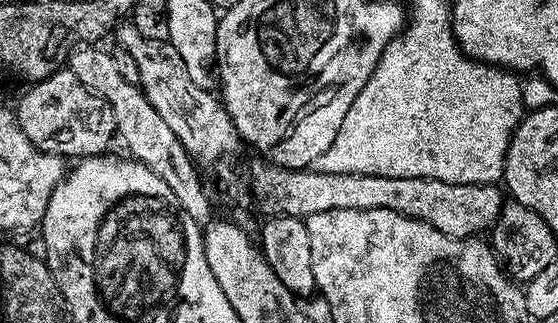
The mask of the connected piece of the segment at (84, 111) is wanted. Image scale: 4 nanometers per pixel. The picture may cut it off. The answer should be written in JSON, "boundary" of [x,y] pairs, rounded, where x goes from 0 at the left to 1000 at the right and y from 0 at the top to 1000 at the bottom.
{"boundary":[[[113,217],[86,241],[56,257],[54,272],[32,310],[29,368],[43,427],[72,464],[113,489],[152,489],[176,483],[208,421],[208,365],[201,328],[174,297],[136,229]]]}

